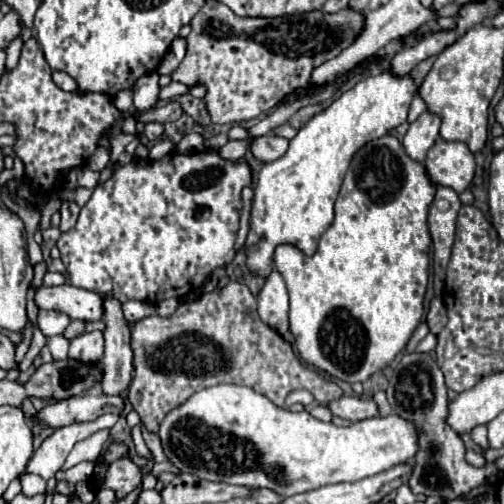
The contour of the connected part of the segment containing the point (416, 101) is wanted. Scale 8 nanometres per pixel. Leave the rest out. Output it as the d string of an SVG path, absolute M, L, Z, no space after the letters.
M415 95L413 101L411 101L411 107L409 107L409 123L413 123L425 109L427 109L425 101L423 101L419 95Z

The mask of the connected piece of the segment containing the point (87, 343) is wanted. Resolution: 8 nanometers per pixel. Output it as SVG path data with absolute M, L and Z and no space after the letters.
M83 333L75 337L69 347L69 359L77 359L81 363L99 363L103 357L103 333Z

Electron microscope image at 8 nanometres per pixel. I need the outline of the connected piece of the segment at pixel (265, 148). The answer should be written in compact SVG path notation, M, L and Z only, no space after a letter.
M263 135L263 137L255 139L255 143L251 147L255 159L259 159L263 163L279 159L281 155L285 155L287 149L289 149L289 141L279 135Z

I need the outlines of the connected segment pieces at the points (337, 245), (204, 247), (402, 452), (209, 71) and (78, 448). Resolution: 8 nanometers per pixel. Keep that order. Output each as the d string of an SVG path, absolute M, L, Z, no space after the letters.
M385 135L369 141L355 153L335 201L335 219L319 239L317 253L307 257L293 245L277 247L275 269L285 279L291 303L289 329L305 363L345 383L363 383L405 349L423 317L431 247L427 211L433 195L435 187L425 167L409 159L393 135Z
M177 151L167 153L165 157L153 161L153 159L135 159L127 165L121 165L105 183L97 185L93 189L91 199L81 207L77 225L63 233L57 241L57 247L61 251L61 261L65 265L65 273L69 277L69 283L81 289L95 291L99 295L113 295L113 299L125 303L125 301L145 301L145 303L159 303L163 299L175 297L175 299L185 299L191 291L201 289L207 277L217 269L217 267L227 267L233 257L235 257L235 239L239 231L239 215L241 215L241 191L243 187L251 185L251 167L245 159L237 161L225 161L217 151L201 151L193 155L181 155Z
M215 385L193 393L181 407L175 407L165 415L159 427L159 437L167 459L181 471L191 473L207 481L223 481L247 487L267 487L283 497L319 489L331 483L359 481L399 463L413 459L417 453L417 433L415 427L397 417L371 417L363 419L351 427L337 427L333 423L323 423L309 415L307 411L293 413L285 407L277 407L265 395L243 385Z
M207 1L201 11L191 19L191 33L187 37L187 55L181 61L179 69L171 75L173 81L181 81L189 87L201 83L207 87L205 105L213 123L239 123L247 119L255 119L271 107L279 105L291 91L303 87L311 71L337 57L345 47L349 47L355 37L363 29L365 17L353 9L341 9L333 15L323 11L309 11L291 17L275 17L275 19L251 19L237 17L227 5L219 1Z
M109 429L97 431L97 433L91 435L89 439L79 441L79 443L71 449L71 453L69 453L67 461L63 463L61 471L67 471L67 469L71 469L73 465L77 465L77 463L81 463L81 461L95 461L97 453L103 449L105 441L109 441Z

